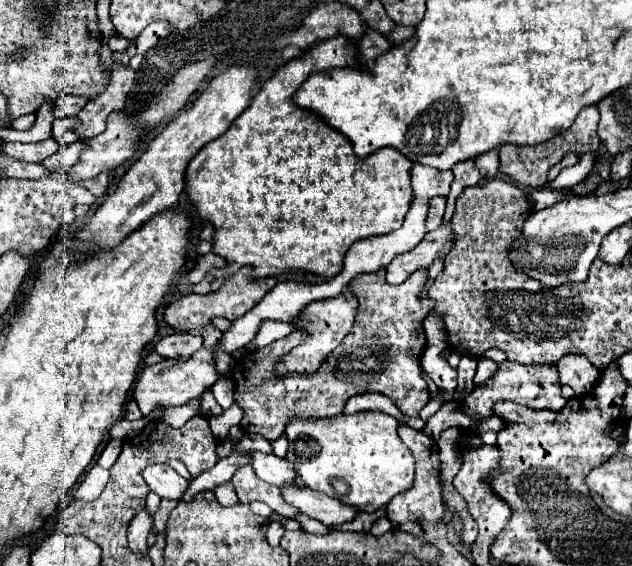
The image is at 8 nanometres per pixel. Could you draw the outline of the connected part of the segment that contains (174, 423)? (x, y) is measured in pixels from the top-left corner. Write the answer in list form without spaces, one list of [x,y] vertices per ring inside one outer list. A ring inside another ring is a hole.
[[[199,399],[197,401],[191,401],[187,405],[181,405],[181,407],[167,407],[161,415],[161,421],[165,421],[165,425],[169,427],[181,427],[185,421],[189,421],[191,417],[195,417],[199,411]]]

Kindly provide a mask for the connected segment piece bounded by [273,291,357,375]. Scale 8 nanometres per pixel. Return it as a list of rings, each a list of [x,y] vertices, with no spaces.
[[[345,291],[343,295],[331,297],[331,299],[321,299],[321,301],[313,301],[311,305],[307,305],[299,315],[297,321],[293,321],[297,325],[297,329],[307,333],[305,343],[293,347],[289,351],[289,355],[285,355],[281,359],[281,363],[275,365],[275,373],[277,375],[289,375],[289,373],[297,373],[297,375],[311,375],[315,373],[321,363],[325,361],[325,357],[345,339],[345,335],[351,331],[353,321],[357,315],[357,299],[353,297],[353,293]]]

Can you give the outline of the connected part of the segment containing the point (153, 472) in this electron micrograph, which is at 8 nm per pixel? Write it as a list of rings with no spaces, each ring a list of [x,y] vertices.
[[[167,463],[161,465],[149,465],[143,469],[143,479],[149,485],[151,491],[155,491],[159,497],[167,499],[181,499],[181,493],[185,493],[185,485],[189,485],[191,479],[183,479],[179,473],[175,473]]]

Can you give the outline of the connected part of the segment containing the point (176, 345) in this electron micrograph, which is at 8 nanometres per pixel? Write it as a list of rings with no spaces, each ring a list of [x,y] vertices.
[[[173,333],[163,337],[153,345],[153,351],[159,353],[163,359],[177,359],[187,361],[197,349],[201,349],[203,339],[193,333]]]

